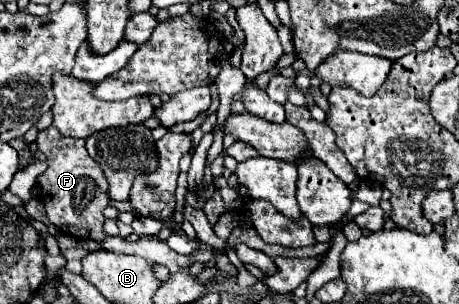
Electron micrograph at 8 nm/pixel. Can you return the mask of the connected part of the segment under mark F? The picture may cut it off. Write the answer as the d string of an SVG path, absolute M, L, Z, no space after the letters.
M48 127L38 133L38 151L46 155L48 169L38 175L38 191L42 195L46 215L62 233L68 233L78 239L104 241L104 207L110 203L108 181L96 161L88 155L84 139L60 137L56 127Z

